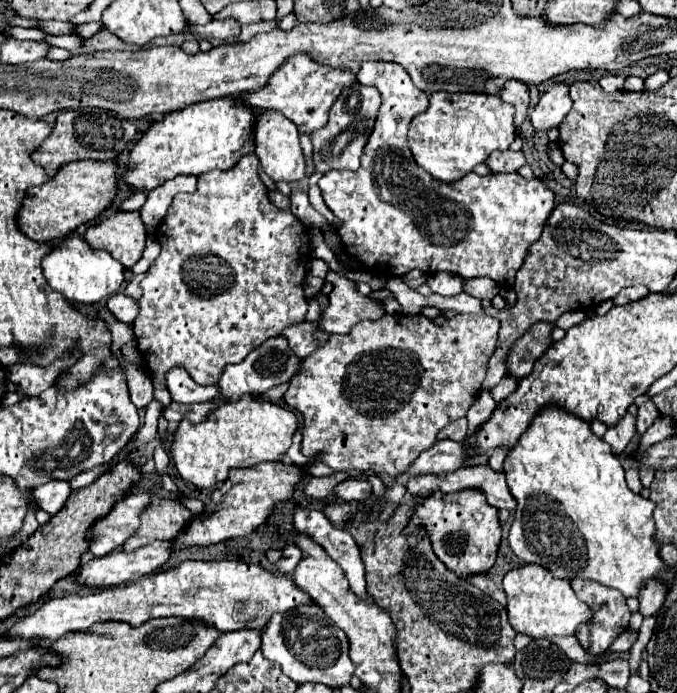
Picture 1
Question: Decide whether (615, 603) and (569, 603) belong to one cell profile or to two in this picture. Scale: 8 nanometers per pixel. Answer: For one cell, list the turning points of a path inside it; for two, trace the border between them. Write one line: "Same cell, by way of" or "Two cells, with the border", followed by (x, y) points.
Two cells, with the border (570, 582), (576, 595), (592, 610), (590, 622), (580, 625), (575, 635)

